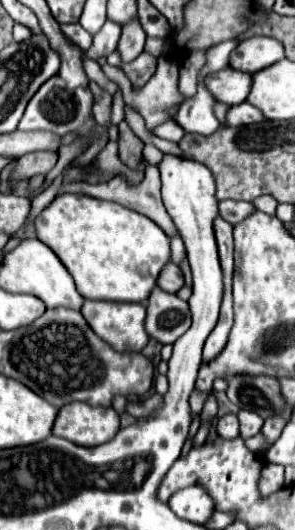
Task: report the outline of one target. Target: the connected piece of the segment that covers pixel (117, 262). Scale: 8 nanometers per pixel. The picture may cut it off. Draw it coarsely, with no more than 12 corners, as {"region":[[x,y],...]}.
{"region":[[56,196],[36,218],[90,300],[146,304],[170,262],[158,224]]}

